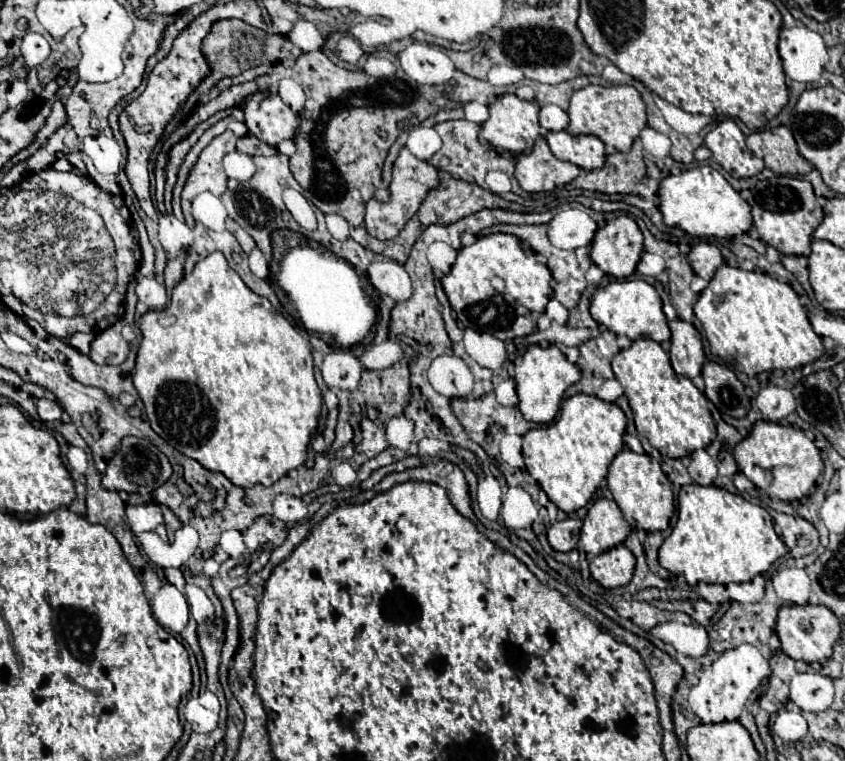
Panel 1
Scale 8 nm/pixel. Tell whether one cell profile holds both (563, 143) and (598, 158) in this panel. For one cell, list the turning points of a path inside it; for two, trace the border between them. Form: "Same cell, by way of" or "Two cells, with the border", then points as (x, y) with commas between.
Same cell, by way of (575, 159)

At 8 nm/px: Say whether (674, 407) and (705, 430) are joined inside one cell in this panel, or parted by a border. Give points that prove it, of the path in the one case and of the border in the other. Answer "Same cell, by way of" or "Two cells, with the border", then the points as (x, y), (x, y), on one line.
Same cell, by way of (688, 420)

